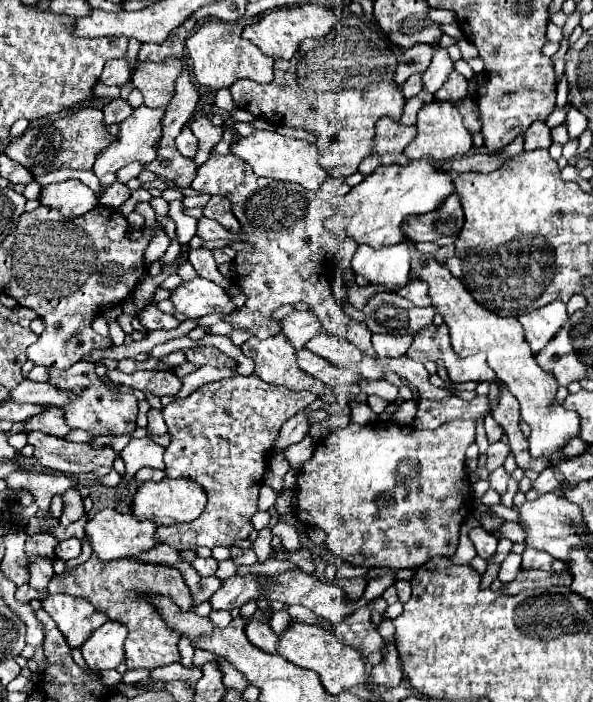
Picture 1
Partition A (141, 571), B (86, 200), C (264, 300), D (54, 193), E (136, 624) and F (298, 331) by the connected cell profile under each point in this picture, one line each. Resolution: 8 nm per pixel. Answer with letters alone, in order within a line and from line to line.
A E
B D
C
F

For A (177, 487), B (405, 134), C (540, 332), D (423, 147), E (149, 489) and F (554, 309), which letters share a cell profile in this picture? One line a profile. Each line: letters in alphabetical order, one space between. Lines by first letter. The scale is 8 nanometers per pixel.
A E
B
C F
D

